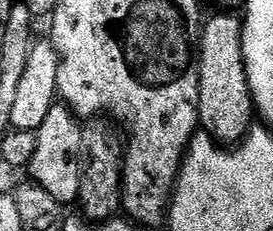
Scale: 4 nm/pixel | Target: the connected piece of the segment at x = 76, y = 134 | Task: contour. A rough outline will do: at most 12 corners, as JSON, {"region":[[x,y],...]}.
{"region":[[55,104],[29,181],[64,208],[80,194],[83,123]]}

